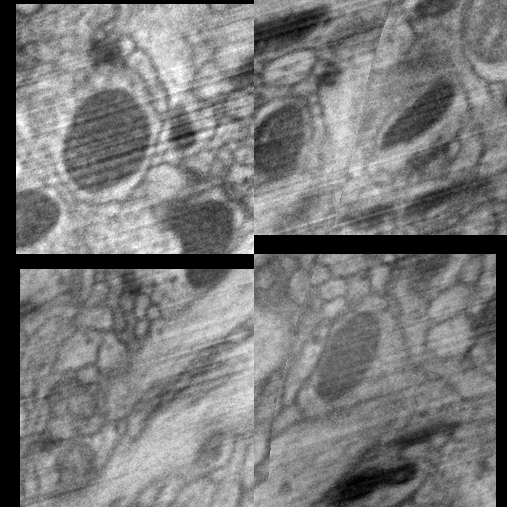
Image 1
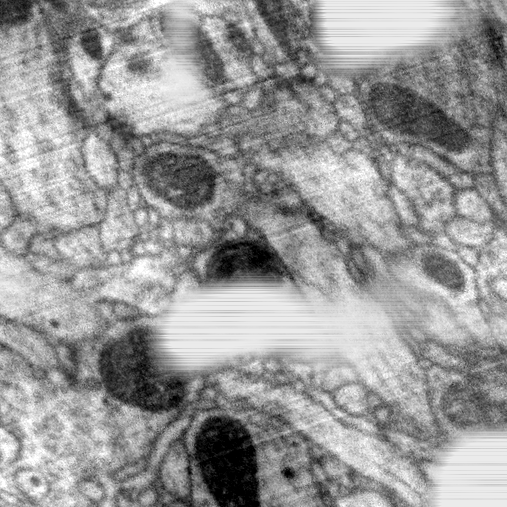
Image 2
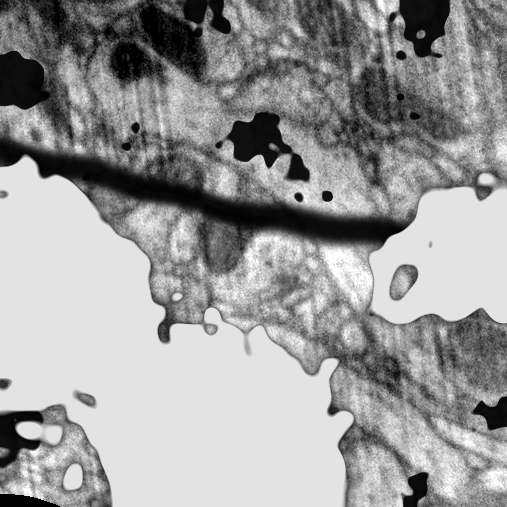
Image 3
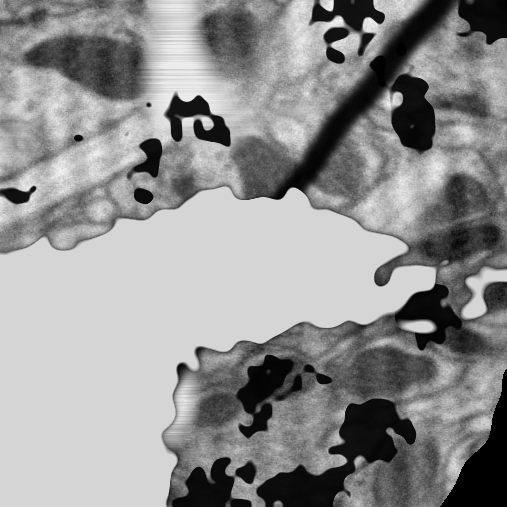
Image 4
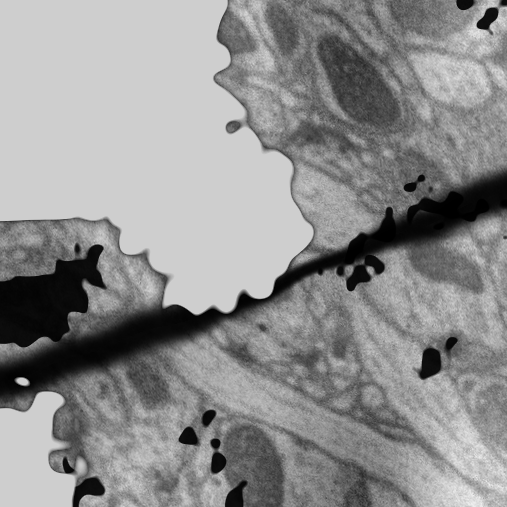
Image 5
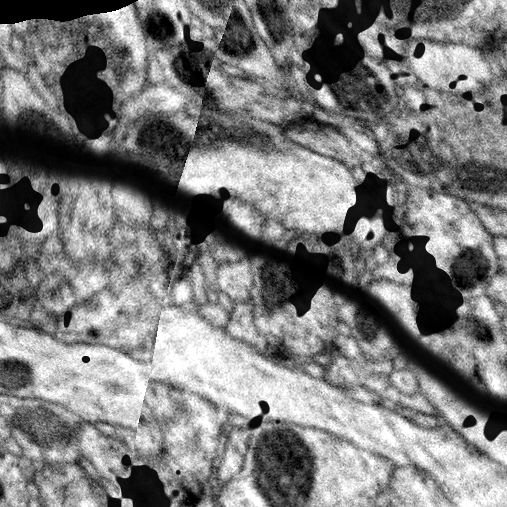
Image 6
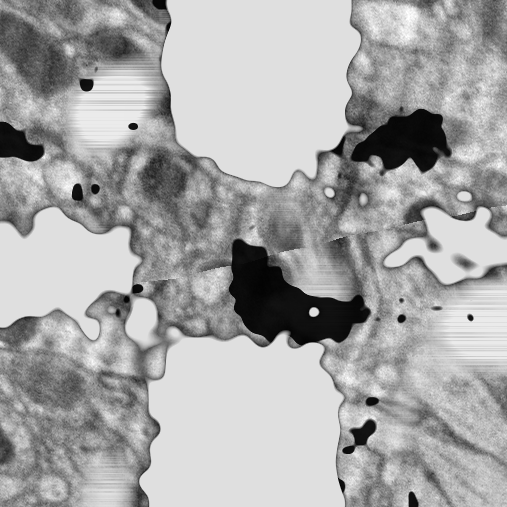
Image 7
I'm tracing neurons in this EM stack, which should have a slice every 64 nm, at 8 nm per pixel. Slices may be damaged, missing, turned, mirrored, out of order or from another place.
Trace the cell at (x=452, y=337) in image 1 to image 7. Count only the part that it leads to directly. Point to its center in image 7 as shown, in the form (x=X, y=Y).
(x=410, y=27)

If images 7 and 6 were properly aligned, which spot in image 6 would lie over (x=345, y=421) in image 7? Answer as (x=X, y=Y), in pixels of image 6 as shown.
(x=359, y=424)

